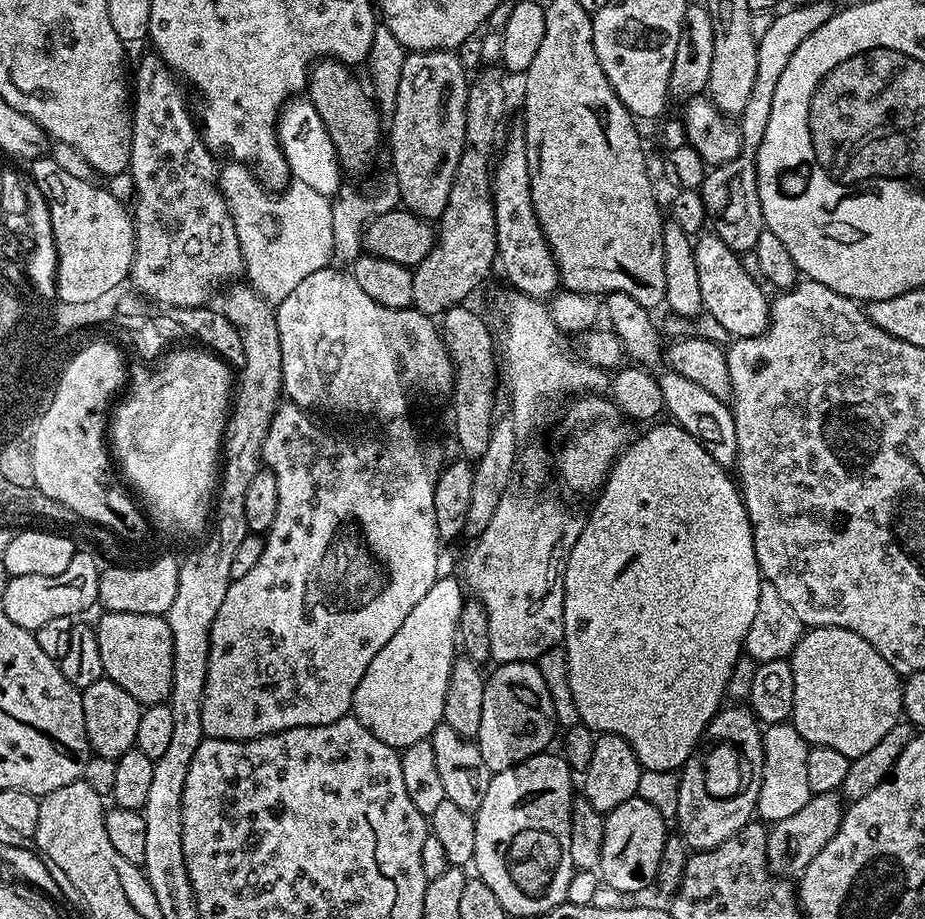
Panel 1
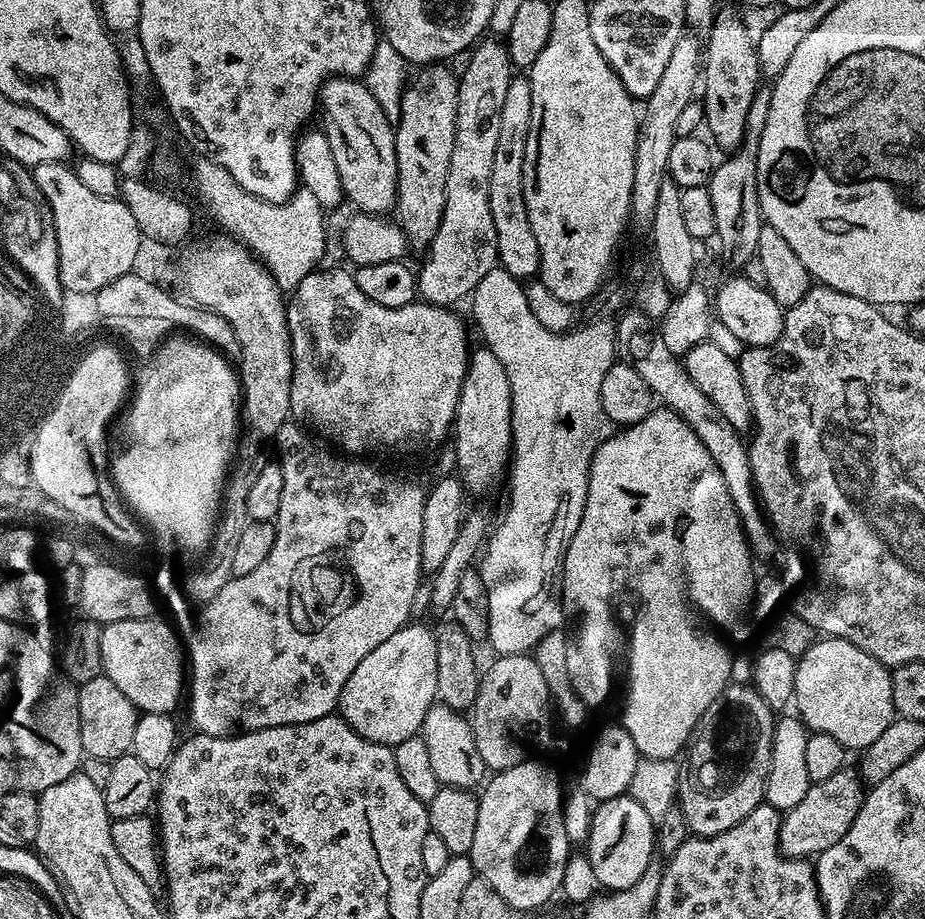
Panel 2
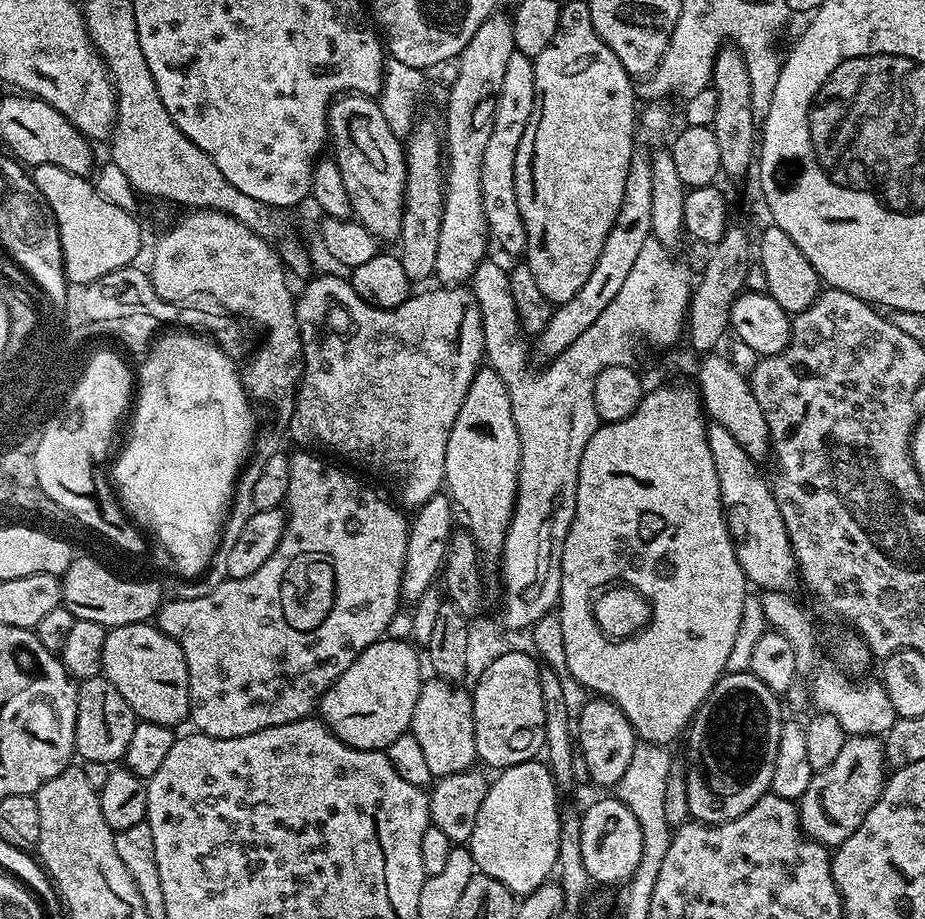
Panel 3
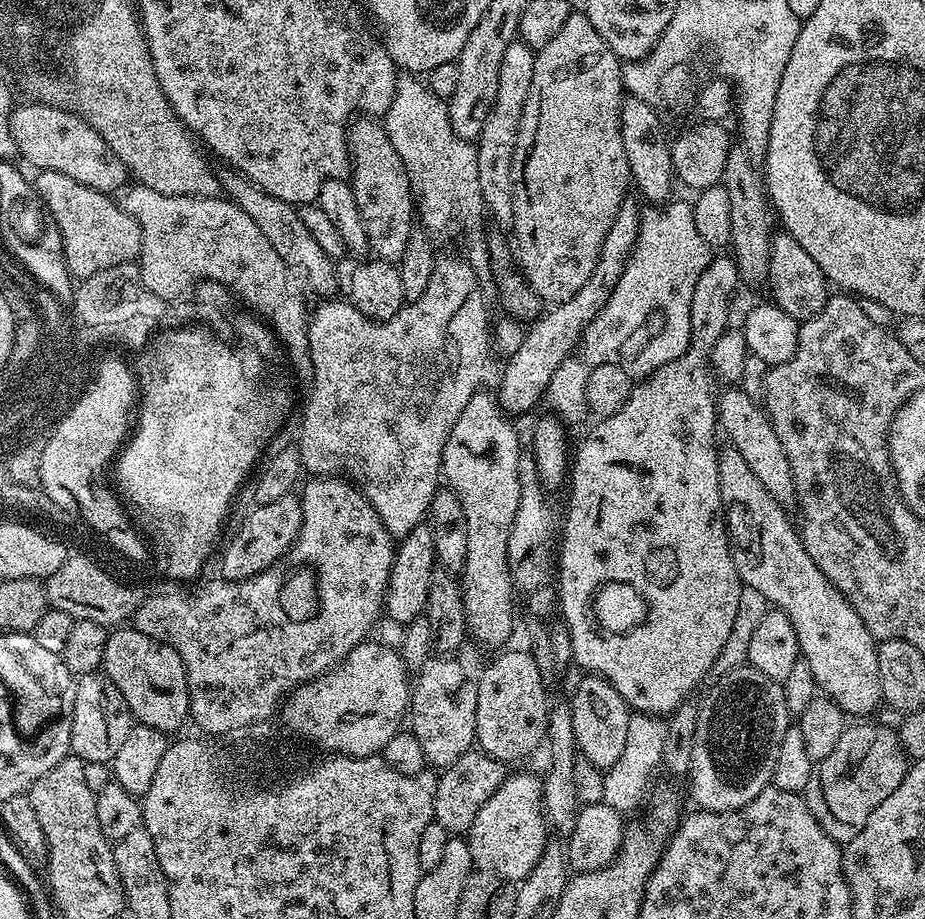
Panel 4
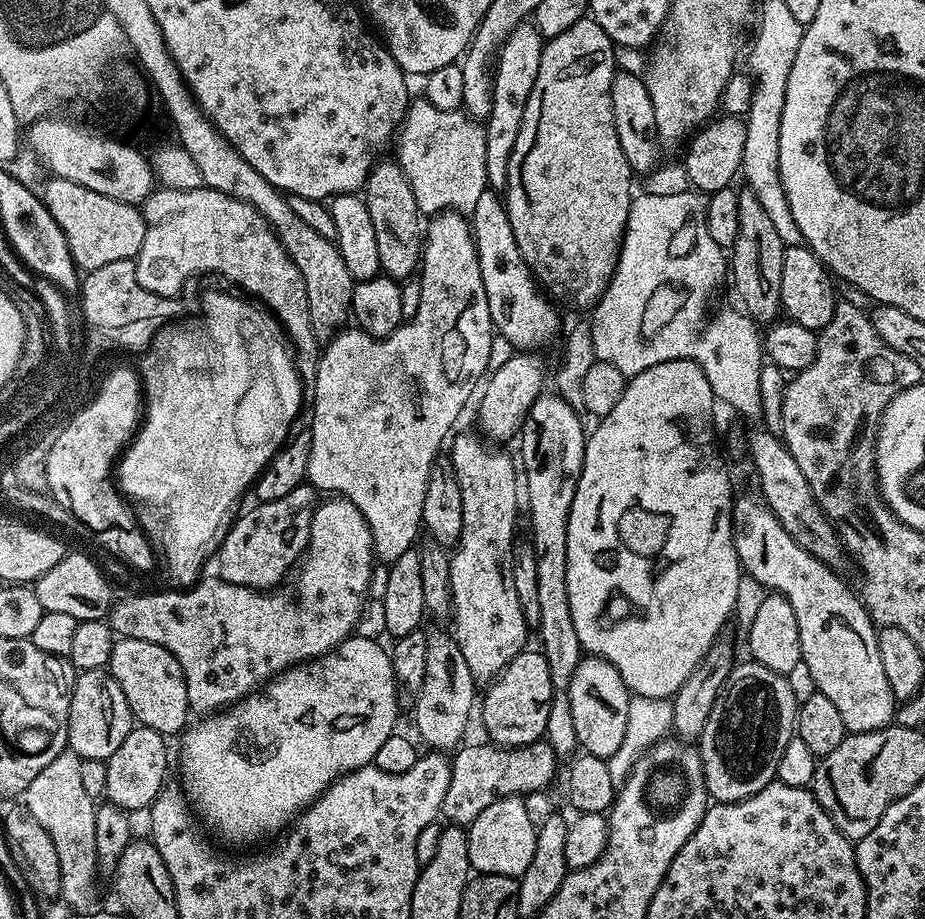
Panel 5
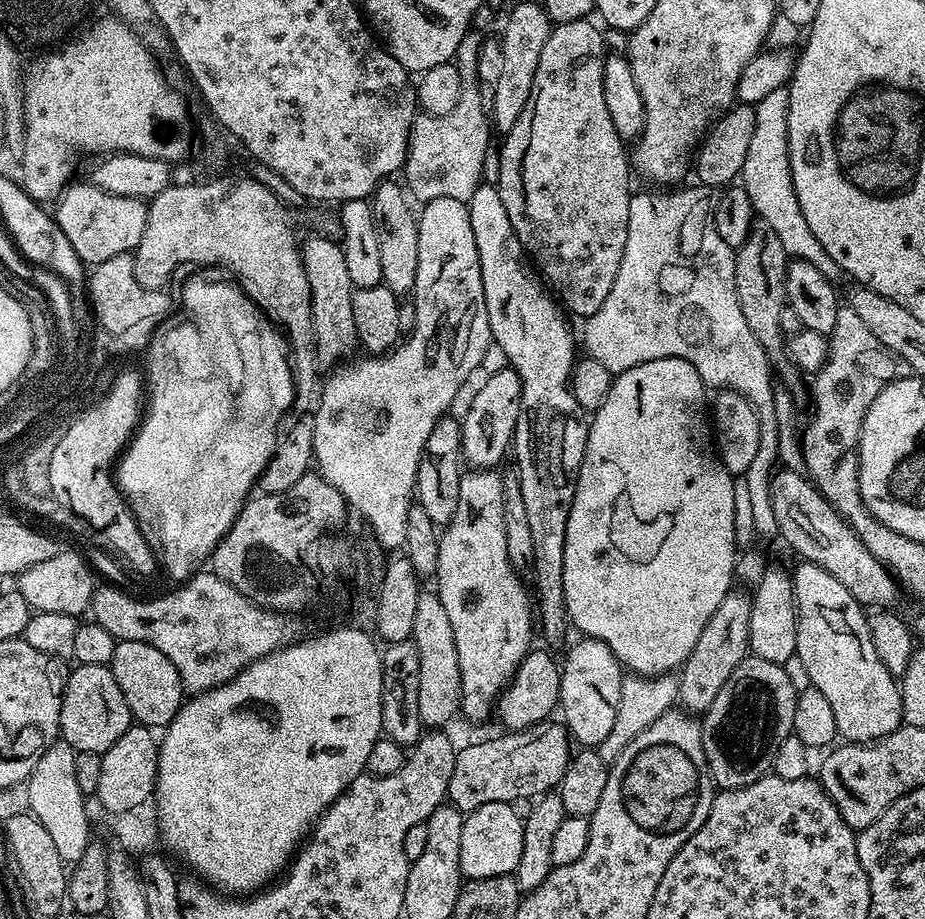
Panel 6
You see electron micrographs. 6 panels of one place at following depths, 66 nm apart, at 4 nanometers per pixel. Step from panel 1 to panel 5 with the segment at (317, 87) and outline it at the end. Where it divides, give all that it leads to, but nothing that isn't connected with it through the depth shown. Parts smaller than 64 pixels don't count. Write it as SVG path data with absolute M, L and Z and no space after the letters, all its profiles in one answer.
M392 158L383 160L373 164L364 183L362 195L366 210L370 210L370 222L374 222L380 271L397 282L403 282L422 264L422 213L400 165Z

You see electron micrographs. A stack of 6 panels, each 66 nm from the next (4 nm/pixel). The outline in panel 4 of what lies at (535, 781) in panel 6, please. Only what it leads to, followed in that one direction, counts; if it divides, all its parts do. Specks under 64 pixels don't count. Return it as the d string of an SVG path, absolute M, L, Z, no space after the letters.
M473 750L462 754L458 762L454 762L449 768L439 773L434 794L433 817L450 834L464 834L471 828L474 818L478 818L478 810L491 798L504 781L508 779L510 772L506 770L505 761L496 760L485 752Z

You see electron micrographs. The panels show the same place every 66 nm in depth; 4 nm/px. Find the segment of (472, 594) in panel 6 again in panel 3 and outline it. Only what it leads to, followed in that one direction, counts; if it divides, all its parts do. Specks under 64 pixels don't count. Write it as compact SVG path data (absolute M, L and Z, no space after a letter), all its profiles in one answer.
M487 366L481 367L470 382L470 390L462 402L462 410L458 410L458 418L454 418L450 438L446 442L446 466L444 482L455 507L464 511L468 519L467 531L476 540L476 546L485 557L499 557L504 551L506 534L512 521L512 512L516 508L516 487L518 486L518 470L520 469L520 443L518 430L514 426L512 403L506 382L500 375Z

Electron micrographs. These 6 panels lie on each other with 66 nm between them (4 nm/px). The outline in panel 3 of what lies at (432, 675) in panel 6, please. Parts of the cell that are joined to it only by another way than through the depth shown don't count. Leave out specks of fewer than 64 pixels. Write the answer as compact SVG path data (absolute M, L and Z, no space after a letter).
M431 678L420 686L418 702L412 715L411 734L419 744L430 766L434 778L467 772L477 763L476 743L474 742L474 706L472 692L467 687L457 686L453 681Z

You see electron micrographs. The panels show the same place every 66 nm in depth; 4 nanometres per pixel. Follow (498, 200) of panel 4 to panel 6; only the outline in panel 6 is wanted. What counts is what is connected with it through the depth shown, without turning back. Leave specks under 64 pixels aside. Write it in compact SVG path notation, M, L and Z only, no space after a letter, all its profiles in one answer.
M539 3L513 6L504 24L504 37L500 40L500 56L504 61L500 64L496 85L492 88L492 104L490 100L490 120L497 133L510 131L514 122L518 122L522 110L526 110L526 102L534 86L534 74L538 70L538 58L542 58L542 46L546 46L546 38L553 27L546 10Z

